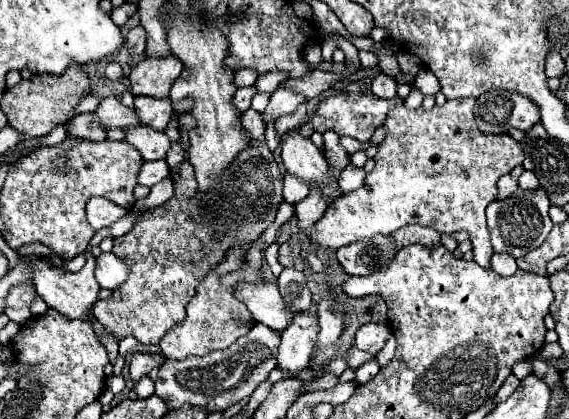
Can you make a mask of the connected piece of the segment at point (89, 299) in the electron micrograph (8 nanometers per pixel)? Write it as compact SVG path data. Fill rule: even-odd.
M88 250L86 252L86 264L80 272L64 272L62 268L58 266L52 266L48 264L44 258L40 256L22 256L24 260L30 260L34 264L34 286L38 290L38 296L50 306L50 308L56 308L58 312L62 312L64 316L68 318L80 318L80 320L90 320L88 316L88 310L98 302L98 282L94 278L94 264L96 264L96 258L92 256L92 252Z

